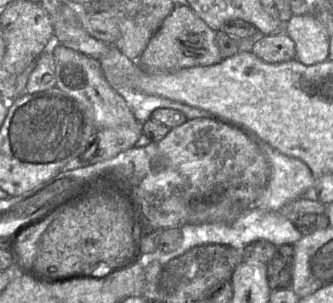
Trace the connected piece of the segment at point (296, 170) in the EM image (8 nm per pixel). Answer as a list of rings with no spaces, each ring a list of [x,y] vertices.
[[[251,132],[246,133],[266,155],[271,169],[267,186],[254,207],[279,211],[310,192],[316,177],[303,161],[282,154]]]

